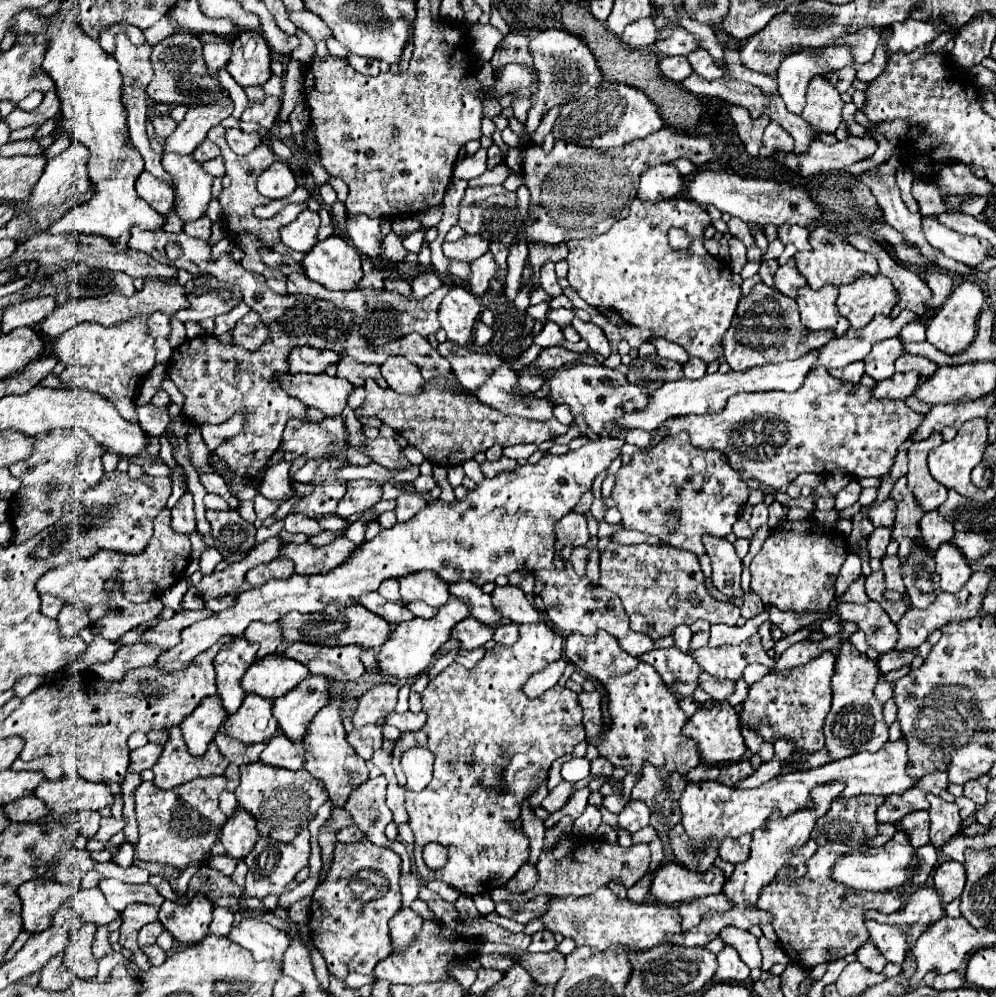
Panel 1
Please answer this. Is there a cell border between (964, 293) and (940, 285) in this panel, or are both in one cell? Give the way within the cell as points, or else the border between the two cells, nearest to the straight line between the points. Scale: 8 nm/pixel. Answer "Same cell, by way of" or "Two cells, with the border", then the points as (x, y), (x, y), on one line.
Two cells, with the border (933, 312), (935, 310), (938, 310), (944, 304), (944, 301), (950, 296), (950, 293), (952, 293), (953, 288), (955, 286)

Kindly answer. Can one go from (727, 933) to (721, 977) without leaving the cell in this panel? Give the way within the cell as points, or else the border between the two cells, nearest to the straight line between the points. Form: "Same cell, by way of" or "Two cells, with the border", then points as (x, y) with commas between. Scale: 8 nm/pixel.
Two cells, with the border (725, 946), (731, 945), (731, 948), (737, 951), (737, 956), (740, 956), (740, 959), (751, 970)

